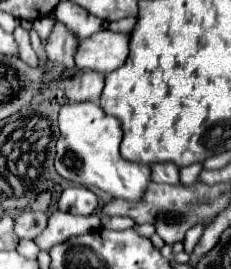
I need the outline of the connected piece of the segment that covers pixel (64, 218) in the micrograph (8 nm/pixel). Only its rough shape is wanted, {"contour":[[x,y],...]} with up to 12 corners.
{"contour":[[55,211],[41,237],[39,251],[101,227],[99,215],[77,217]]}

